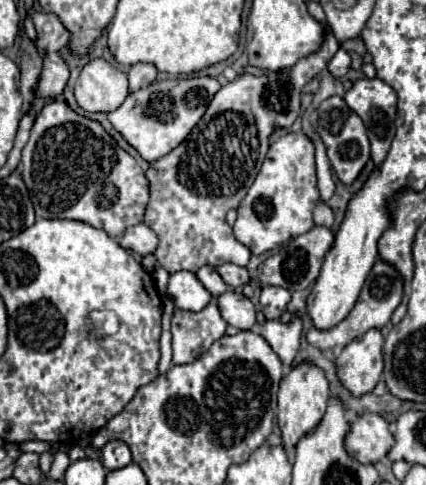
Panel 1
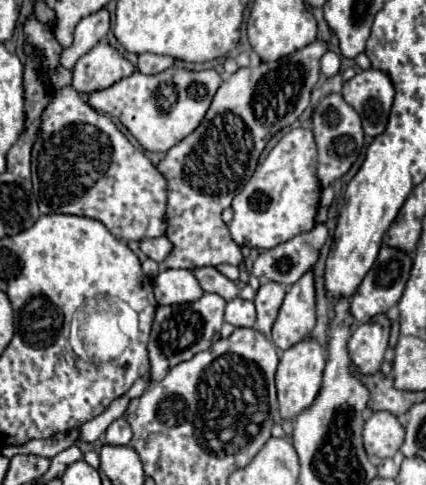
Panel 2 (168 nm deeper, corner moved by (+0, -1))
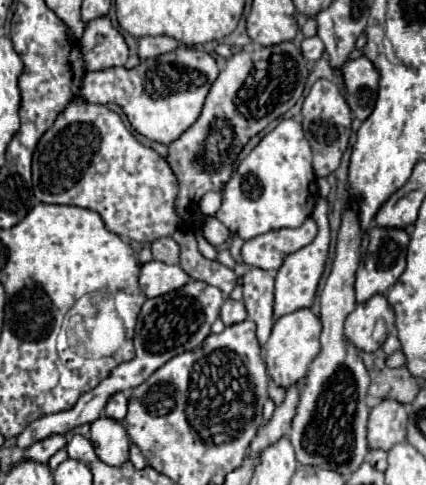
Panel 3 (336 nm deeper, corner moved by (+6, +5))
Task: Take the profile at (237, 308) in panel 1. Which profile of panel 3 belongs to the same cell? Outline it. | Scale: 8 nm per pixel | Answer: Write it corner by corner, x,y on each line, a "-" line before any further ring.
227,298
225,304
223,304
223,308
221,308
221,320
225,322
225,326
231,326
231,324
237,324
237,322
243,322
245,318
247,318
245,304

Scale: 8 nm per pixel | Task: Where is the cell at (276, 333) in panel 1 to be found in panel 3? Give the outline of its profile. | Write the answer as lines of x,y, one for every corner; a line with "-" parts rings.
325,198
317,200
311,216
317,222
317,238
309,246
285,256
285,262
277,270
277,276
275,276
275,318
289,314
289,312
295,312
299,308
309,308
311,302
313,302
319,278
325,270
327,252
329,252
329,236
331,236
329,234
329,222
327,222
327,202
325,202

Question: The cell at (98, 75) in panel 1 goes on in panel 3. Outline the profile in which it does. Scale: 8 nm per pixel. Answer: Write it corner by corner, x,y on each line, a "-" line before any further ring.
109,16
93,18
81,38
85,66
89,72
123,66
127,62
127,44
123,34
111,24

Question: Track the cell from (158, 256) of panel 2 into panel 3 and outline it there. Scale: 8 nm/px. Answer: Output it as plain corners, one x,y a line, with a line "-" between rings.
159,238
151,244
153,258
165,264
179,264
179,246
173,238

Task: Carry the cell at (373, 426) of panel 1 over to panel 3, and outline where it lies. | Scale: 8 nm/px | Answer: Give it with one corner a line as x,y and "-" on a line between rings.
383,400
369,414
367,442
371,450
389,450
407,436
407,410
405,404

